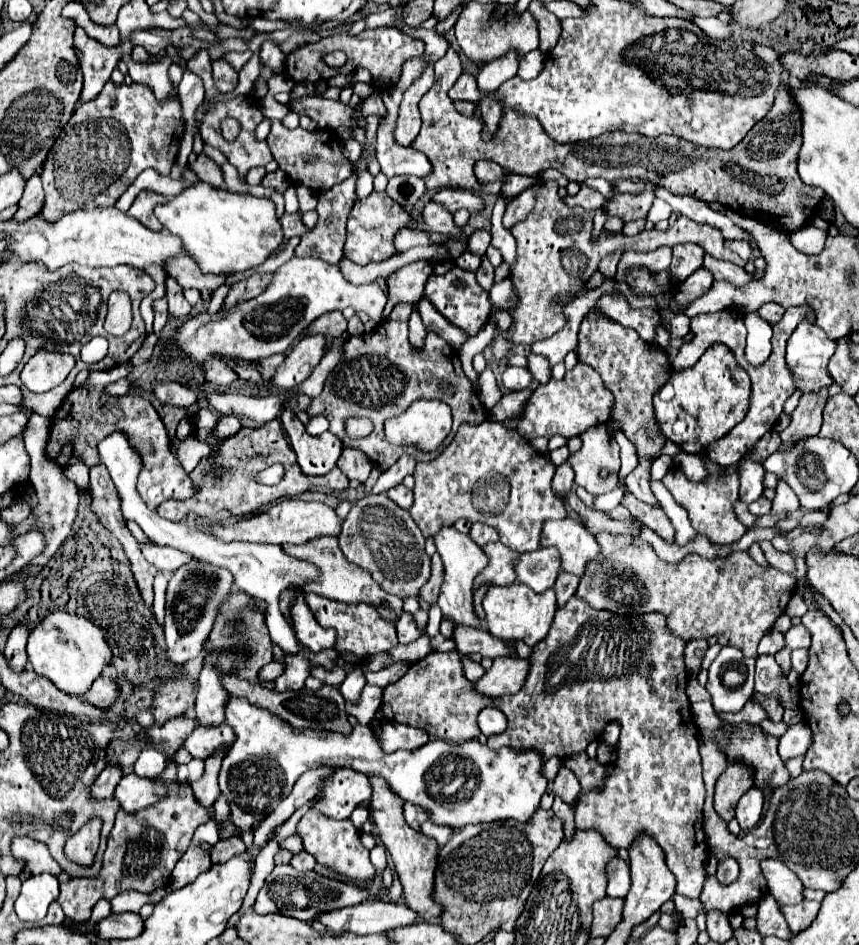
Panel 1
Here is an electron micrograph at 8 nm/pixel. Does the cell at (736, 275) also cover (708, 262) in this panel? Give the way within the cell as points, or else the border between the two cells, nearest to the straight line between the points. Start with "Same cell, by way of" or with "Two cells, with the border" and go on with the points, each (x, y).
Same cell, by way of (722, 268)

